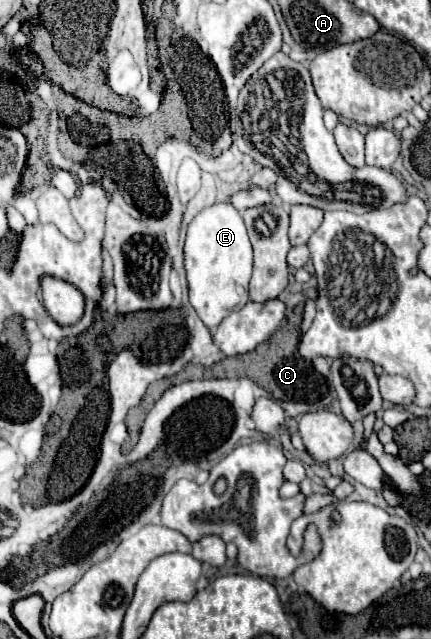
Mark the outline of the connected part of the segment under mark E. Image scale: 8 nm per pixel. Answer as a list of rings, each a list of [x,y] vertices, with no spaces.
[[[215,203],[191,221],[185,241],[189,301],[209,329],[215,329],[233,309],[241,309],[249,301],[251,267],[253,249],[247,227],[241,213],[231,203]]]

